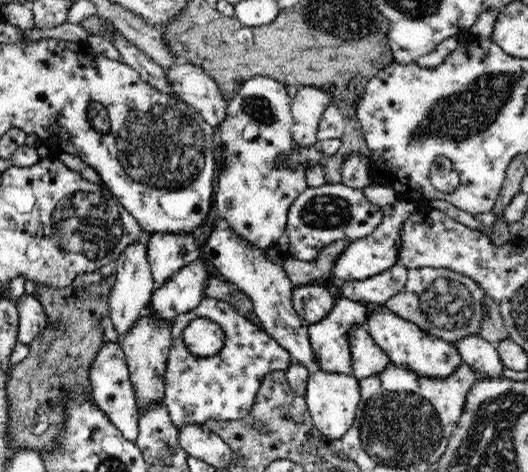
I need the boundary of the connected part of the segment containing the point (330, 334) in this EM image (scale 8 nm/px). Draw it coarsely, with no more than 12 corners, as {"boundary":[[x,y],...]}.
{"boundary":[[342,297],[308,325],[320,371],[352,375],[348,334],[374,306]]}

